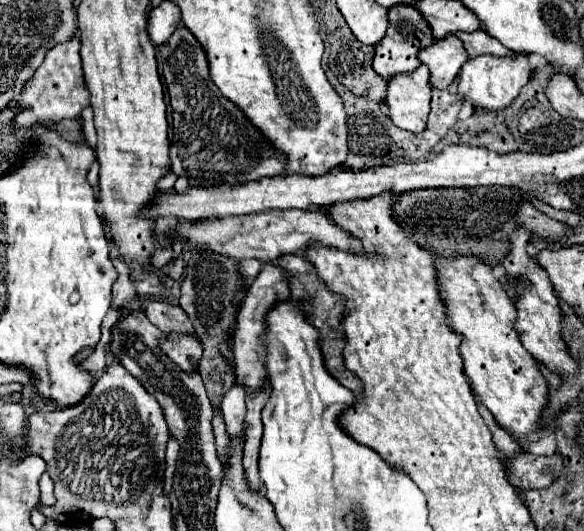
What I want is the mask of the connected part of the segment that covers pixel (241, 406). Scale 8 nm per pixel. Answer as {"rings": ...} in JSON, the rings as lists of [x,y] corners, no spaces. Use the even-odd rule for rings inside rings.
{"rings":[[[237,384],[231,388],[231,392],[225,394],[221,408],[223,408],[223,418],[225,418],[229,436],[237,436],[241,430],[241,424],[245,420],[245,412],[247,412],[245,410],[245,394]]]}

